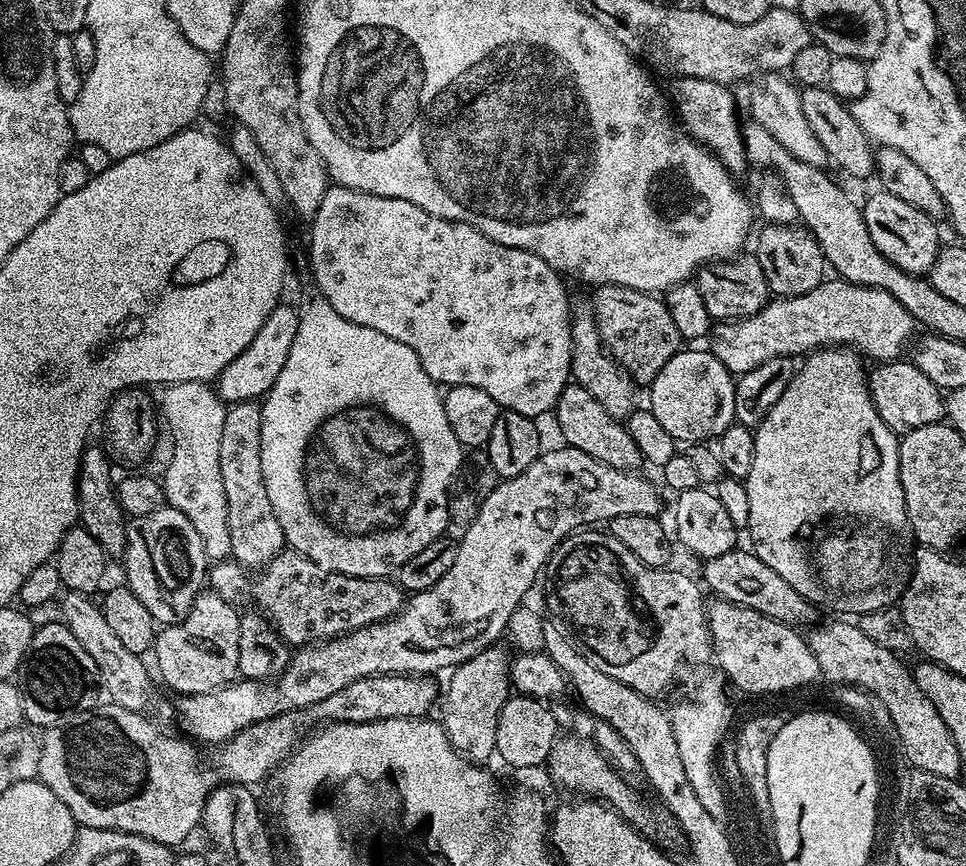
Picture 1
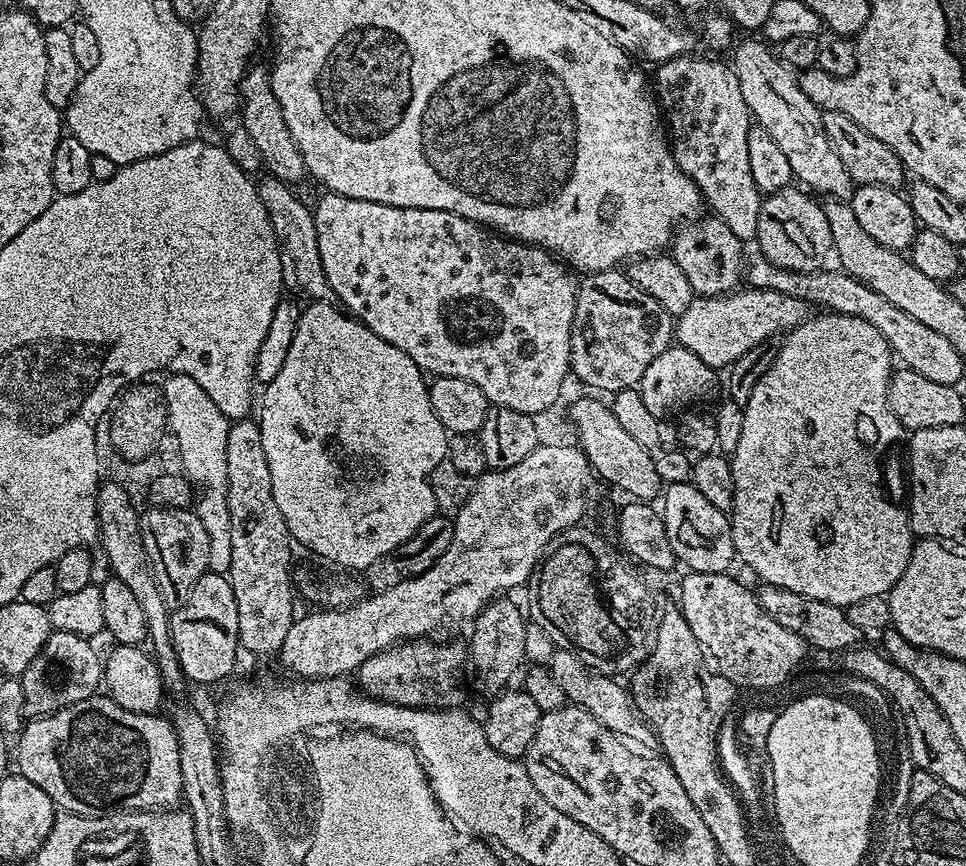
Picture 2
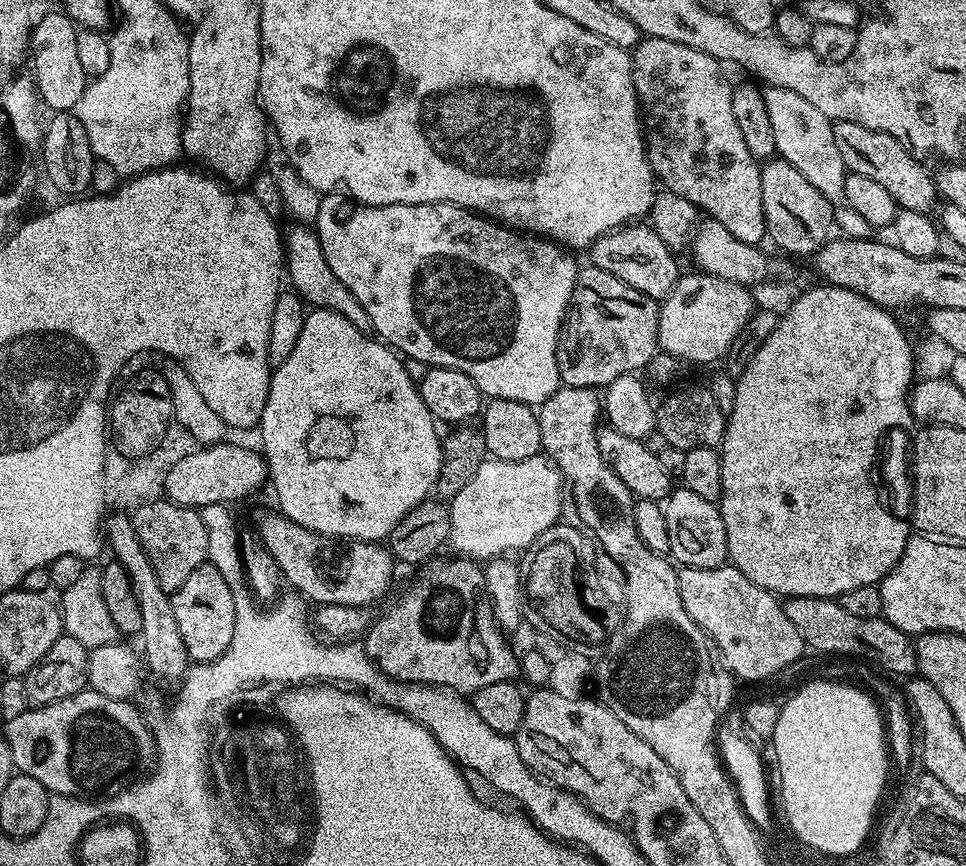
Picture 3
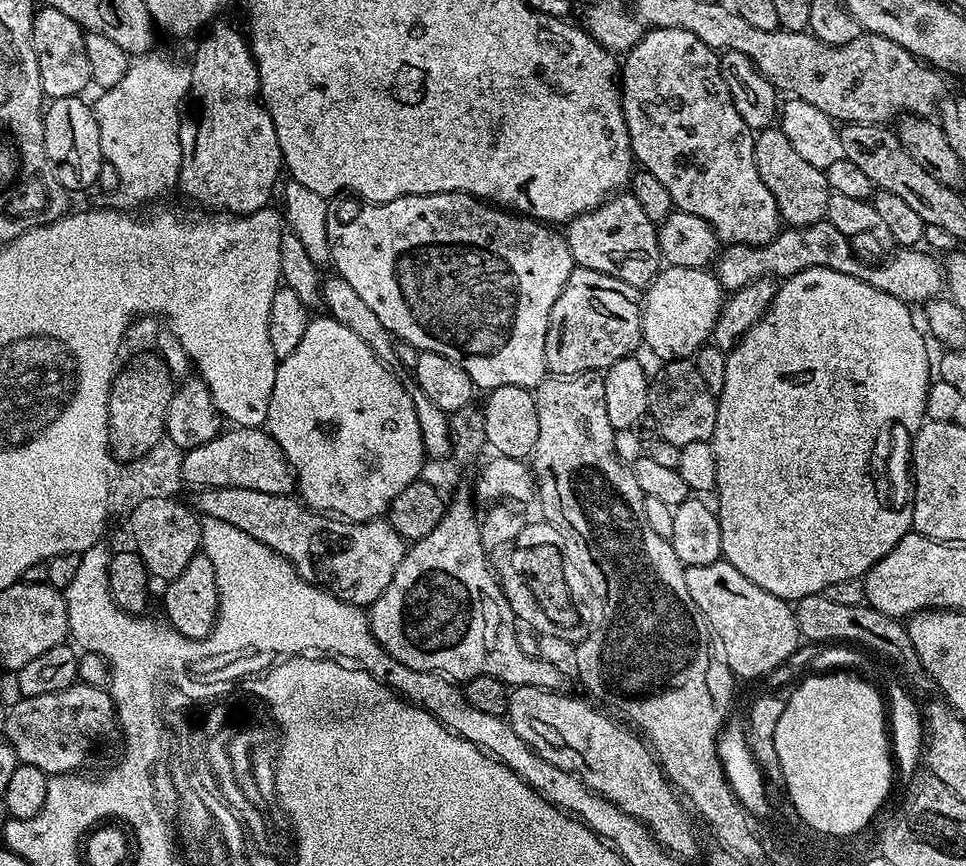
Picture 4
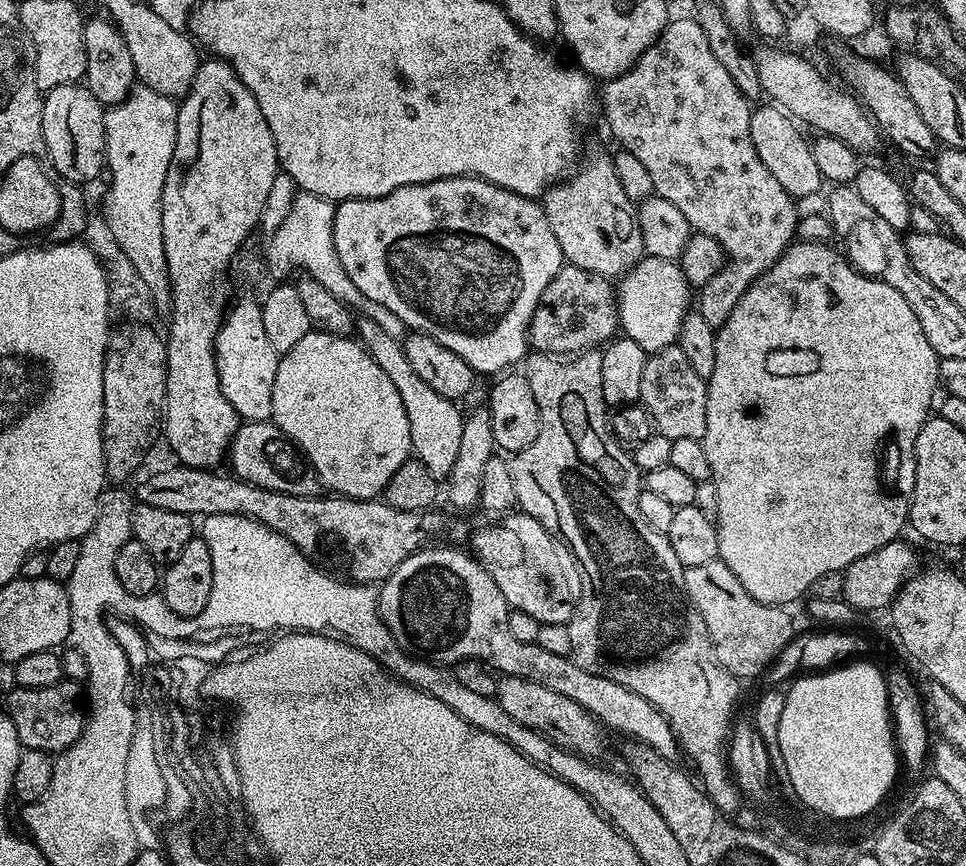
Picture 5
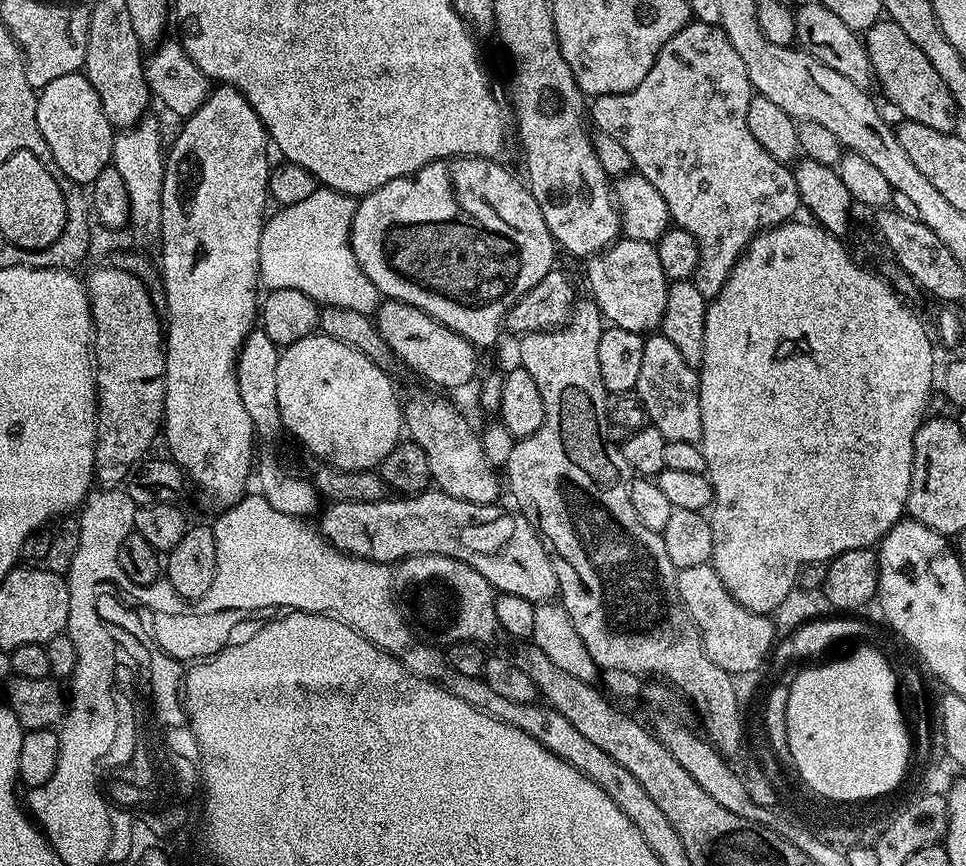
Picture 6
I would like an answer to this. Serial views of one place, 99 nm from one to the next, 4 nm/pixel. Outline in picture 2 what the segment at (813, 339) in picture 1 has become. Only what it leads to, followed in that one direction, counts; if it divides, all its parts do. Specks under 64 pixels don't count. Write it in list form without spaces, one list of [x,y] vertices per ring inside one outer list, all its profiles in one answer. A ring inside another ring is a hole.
[[[748,286],[743,290],[729,292],[727,296],[696,296],[693,298],[690,306],[686,306],[684,313],[675,321],[674,336],[679,347],[698,354],[698,358],[702,358],[702,362],[706,362],[712,369],[724,370],[738,358],[742,358],[746,350],[761,347],[765,342],[771,341],[768,340],[771,336],[778,335],[779,337],[781,334],[791,332],[792,329],[809,319],[809,316],[810,305],[807,301],[798,299],[797,296],[782,294],[778,290]]]

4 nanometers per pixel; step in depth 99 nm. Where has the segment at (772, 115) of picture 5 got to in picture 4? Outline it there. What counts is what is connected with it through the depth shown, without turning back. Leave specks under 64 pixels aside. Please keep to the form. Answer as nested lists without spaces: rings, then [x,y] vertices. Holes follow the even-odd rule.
[[[779,126],[763,128],[755,133],[754,139],[754,162],[758,166],[762,182],[766,182],[770,194],[774,194],[774,202],[778,202],[781,221],[794,228],[805,228],[807,224],[825,219],[830,197],[825,169],[815,168],[806,162],[806,159],[794,150],[790,139],[786,138]]]

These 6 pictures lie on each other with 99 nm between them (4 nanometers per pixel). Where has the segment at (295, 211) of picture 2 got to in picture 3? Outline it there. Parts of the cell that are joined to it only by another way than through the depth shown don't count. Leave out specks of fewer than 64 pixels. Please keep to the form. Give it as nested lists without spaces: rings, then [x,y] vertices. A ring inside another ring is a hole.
[[[292,222],[289,225],[288,232],[286,228],[283,233],[282,243],[284,245],[284,272],[287,283],[288,280],[292,283],[289,284],[291,291],[295,292],[305,305],[334,310],[334,314],[342,314],[346,322],[358,326],[358,330],[371,333],[372,323],[366,310],[362,310],[362,302],[358,302],[358,298],[354,298],[354,294],[350,294],[350,290],[346,290],[346,286],[338,282],[338,278],[334,278],[334,270],[330,270],[330,262],[326,262],[326,254],[322,254],[322,246],[319,238],[316,237],[315,227],[304,222]]]

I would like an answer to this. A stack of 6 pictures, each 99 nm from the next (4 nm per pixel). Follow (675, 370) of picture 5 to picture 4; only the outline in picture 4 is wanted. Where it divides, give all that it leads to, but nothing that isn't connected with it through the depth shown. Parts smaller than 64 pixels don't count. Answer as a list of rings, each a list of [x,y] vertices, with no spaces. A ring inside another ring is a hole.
[[[691,359],[670,360],[659,365],[648,386],[648,410],[650,420],[656,423],[659,439],[674,442],[681,448],[690,442],[711,441],[716,421],[717,397],[702,382],[695,363]]]

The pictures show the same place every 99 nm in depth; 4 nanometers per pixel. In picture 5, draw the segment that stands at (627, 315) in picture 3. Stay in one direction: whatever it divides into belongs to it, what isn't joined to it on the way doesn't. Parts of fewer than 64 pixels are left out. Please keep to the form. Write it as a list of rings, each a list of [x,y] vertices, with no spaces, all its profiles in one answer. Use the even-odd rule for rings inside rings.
[[[565,263],[546,286],[532,320],[528,324],[528,343],[535,351],[558,356],[579,354],[599,349],[617,335],[620,315],[616,309],[616,293],[609,277]]]

